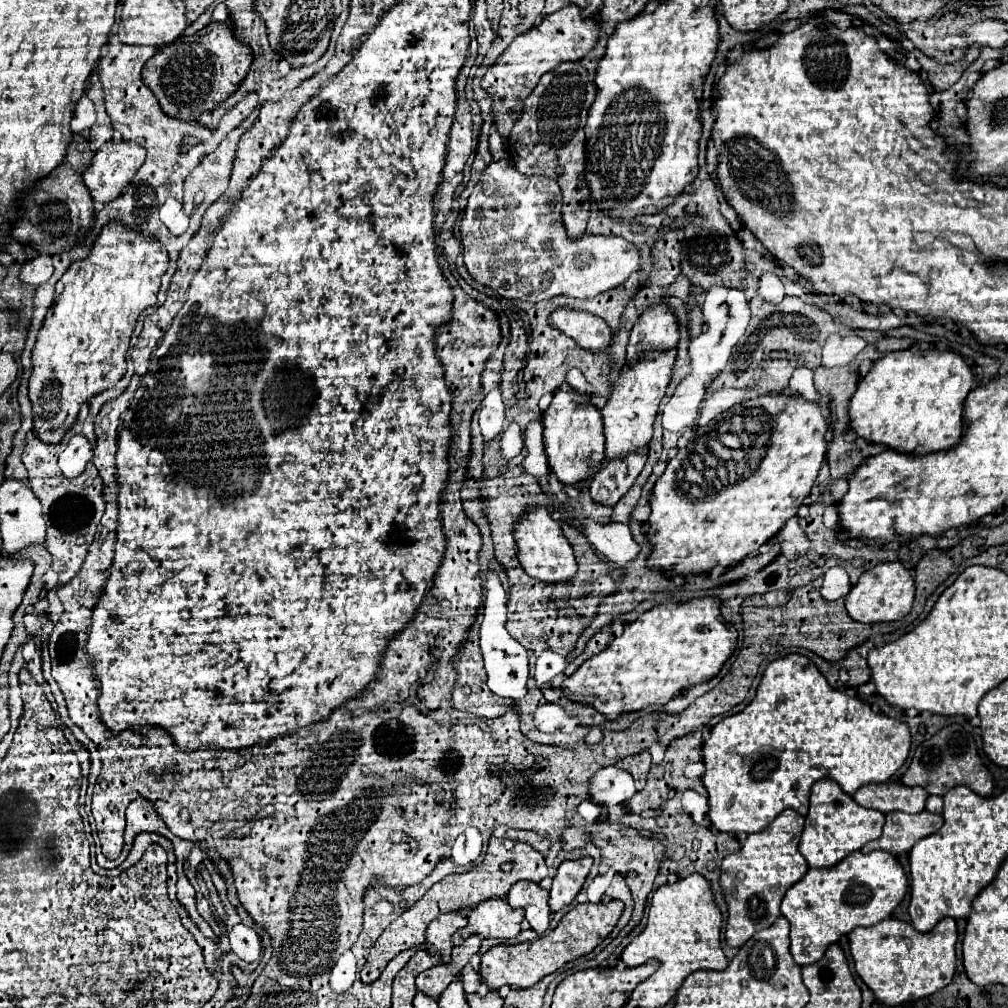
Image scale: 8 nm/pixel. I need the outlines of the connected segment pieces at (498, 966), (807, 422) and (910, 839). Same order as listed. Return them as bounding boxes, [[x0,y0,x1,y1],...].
[[480,900,624,990],[646,394,830,576],[862,810,944,854]]

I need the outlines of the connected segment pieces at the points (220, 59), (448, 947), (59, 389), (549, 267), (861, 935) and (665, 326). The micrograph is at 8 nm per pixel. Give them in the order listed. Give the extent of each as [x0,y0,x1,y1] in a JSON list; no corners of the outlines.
[[142,22,250,122],[426,912,468,964],[30,222,168,444],[460,158,640,302],[850,918,956,1006],[626,302,680,364]]

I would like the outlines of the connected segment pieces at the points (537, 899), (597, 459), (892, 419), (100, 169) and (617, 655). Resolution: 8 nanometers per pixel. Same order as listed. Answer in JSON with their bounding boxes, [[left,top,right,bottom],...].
[[508,882,550,932],[542,388,604,486],[848,352,974,456],[84,142,146,204],[562,598,738,720]]

